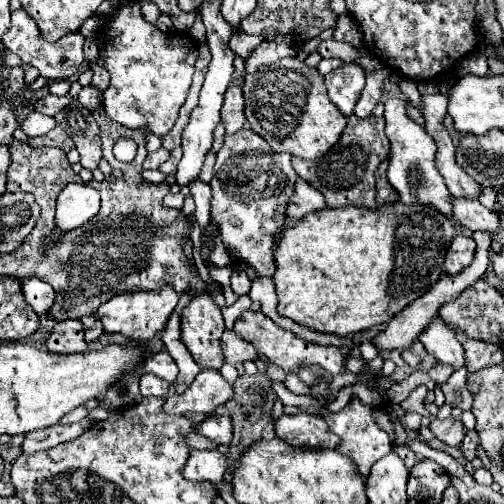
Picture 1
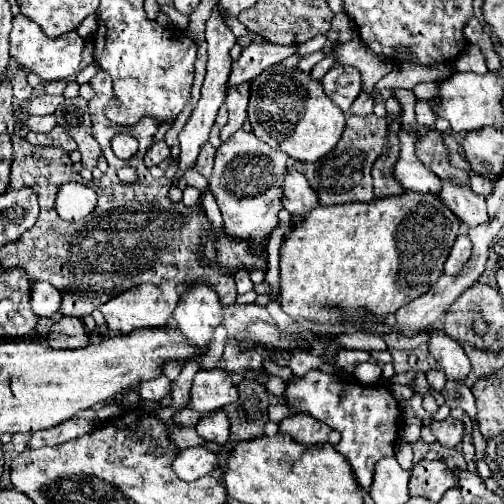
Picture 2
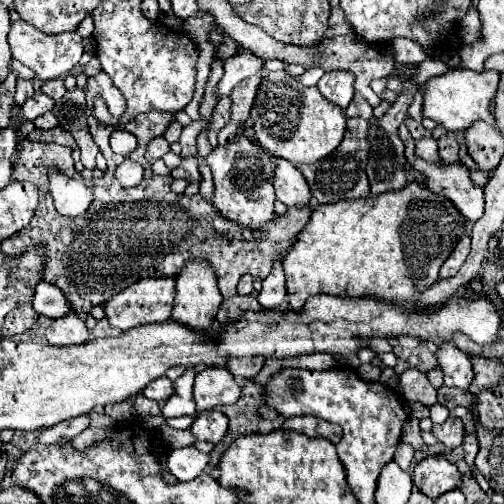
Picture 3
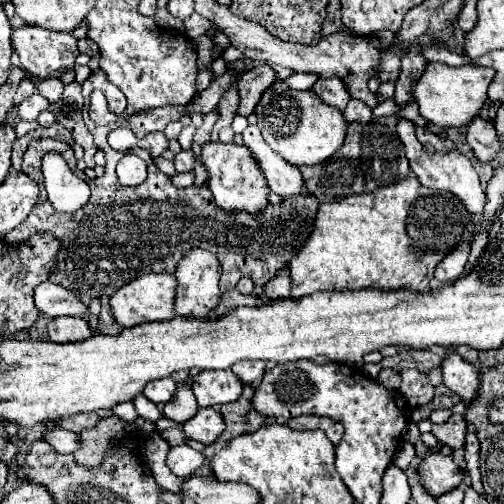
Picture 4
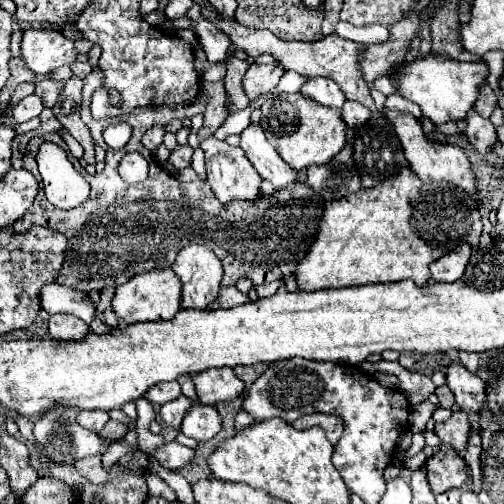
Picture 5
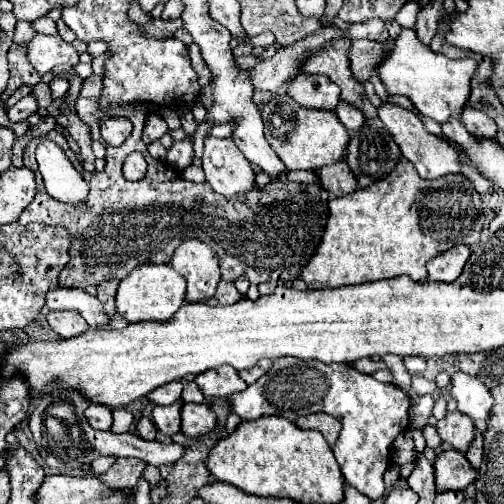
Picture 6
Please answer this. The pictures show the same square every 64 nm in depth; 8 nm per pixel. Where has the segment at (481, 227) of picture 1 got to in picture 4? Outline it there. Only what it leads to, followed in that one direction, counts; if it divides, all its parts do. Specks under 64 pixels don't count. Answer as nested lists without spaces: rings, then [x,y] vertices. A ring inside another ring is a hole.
[[[400,118],[398,120],[398,126],[396,126],[396,132],[406,148],[406,158],[410,162],[410,168],[412,172],[416,174],[416,178],[420,180],[420,184],[428,186],[428,188],[438,188],[438,190],[448,190],[450,194],[454,194],[462,204],[464,208],[472,214],[472,216],[478,216],[484,208],[484,190],[480,186],[480,180],[478,180],[478,174],[476,170],[472,168],[470,160],[460,154],[458,150],[456,152],[450,152],[450,154],[426,154],[422,144],[416,140],[416,134],[414,134],[414,124],[406,118]]]

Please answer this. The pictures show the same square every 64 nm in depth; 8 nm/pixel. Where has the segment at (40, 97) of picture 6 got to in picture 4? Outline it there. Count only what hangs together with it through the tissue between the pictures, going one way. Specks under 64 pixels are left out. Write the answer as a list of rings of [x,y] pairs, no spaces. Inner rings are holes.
[[[52,78],[52,80],[42,80],[38,84],[38,92],[50,100],[50,104],[54,104],[60,96],[62,96],[62,90],[64,90],[64,84],[60,82],[60,78]]]

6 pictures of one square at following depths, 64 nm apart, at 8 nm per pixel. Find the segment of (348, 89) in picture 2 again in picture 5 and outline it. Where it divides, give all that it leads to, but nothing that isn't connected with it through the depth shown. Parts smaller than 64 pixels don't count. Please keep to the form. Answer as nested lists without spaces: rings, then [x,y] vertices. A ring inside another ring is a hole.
[[[324,76],[310,78],[308,84],[304,84],[302,94],[304,94],[304,96],[310,96],[310,98],[316,100],[318,104],[334,106],[334,108],[342,108],[342,104],[346,102],[344,92],[340,90],[340,86],[338,86],[334,80],[328,80],[328,78],[324,78]]]

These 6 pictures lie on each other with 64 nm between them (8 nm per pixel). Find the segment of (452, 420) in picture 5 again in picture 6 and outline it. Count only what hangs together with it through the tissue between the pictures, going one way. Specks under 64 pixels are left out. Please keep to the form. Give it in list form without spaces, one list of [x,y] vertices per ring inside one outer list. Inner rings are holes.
[[[450,412],[446,418],[438,420],[436,430],[440,434],[440,438],[444,442],[448,442],[454,450],[458,452],[466,452],[468,444],[472,442],[472,432],[474,432],[474,424],[468,416],[464,416],[462,412]]]

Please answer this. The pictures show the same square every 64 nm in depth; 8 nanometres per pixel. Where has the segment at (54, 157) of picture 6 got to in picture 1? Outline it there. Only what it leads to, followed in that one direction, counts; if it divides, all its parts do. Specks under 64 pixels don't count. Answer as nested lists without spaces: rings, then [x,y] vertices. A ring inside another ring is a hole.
[[[68,184],[56,200],[56,230],[48,234],[42,248],[56,248],[64,234],[84,226],[100,210],[100,194],[88,184]]]

